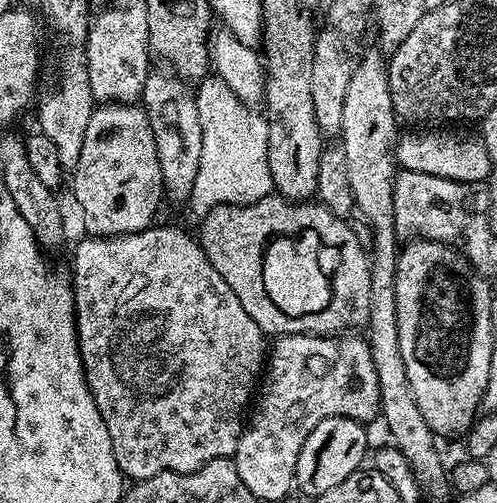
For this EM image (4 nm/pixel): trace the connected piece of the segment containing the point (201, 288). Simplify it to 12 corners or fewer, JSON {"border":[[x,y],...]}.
{"border":[[181,228],[86,235],[77,345],[133,482],[232,457],[265,333]]}

